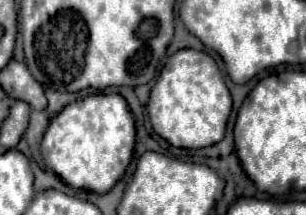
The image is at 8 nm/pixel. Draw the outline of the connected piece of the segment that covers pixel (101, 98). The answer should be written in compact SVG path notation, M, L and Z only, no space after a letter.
M97 92L67 105L55 115L41 141L41 153L67 185L75 189L107 193L125 173L135 145L135 123L121 95Z

